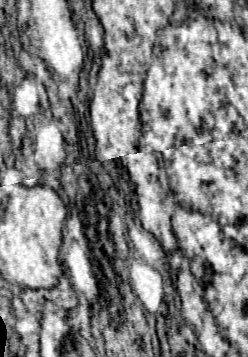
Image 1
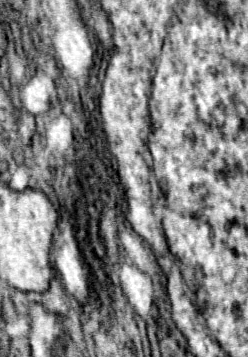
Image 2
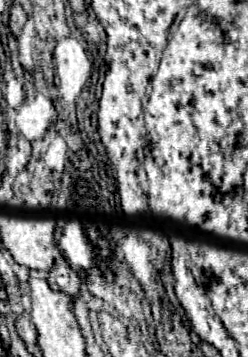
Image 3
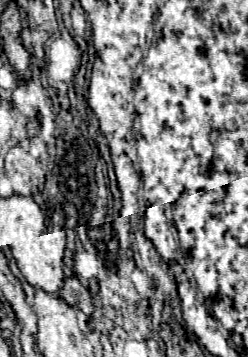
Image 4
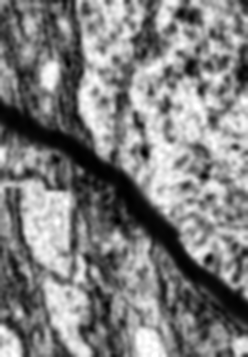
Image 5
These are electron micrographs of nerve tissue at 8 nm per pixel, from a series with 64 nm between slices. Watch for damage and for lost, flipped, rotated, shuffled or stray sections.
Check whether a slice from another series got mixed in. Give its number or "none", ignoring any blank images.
none

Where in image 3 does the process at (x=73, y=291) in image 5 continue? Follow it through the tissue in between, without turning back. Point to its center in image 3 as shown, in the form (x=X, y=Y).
(x=65, y=353)

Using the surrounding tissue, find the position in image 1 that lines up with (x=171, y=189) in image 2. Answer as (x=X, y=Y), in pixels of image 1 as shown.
(x=181, y=186)

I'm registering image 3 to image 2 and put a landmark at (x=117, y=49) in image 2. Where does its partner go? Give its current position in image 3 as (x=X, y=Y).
(x=114, y=64)

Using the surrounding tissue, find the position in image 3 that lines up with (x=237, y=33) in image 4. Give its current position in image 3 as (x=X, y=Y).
(x=246, y=46)

